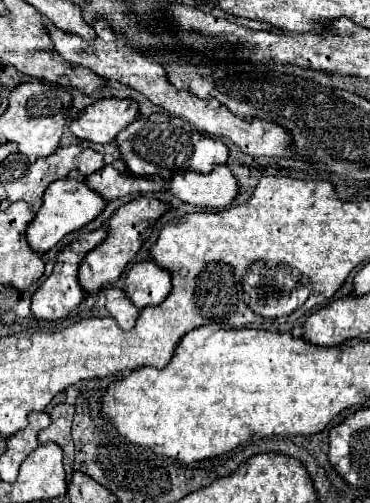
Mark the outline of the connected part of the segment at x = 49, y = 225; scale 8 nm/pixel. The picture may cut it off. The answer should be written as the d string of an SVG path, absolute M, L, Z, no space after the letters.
M58 180L52 182L42 198L42 208L38 210L34 222L30 222L28 226L28 244L36 250L36 252L48 252L50 248L54 248L66 234L84 228L86 224L90 224L94 218L98 218L102 214L102 210L106 208L106 200L90 190L86 184L78 182L78 180Z

